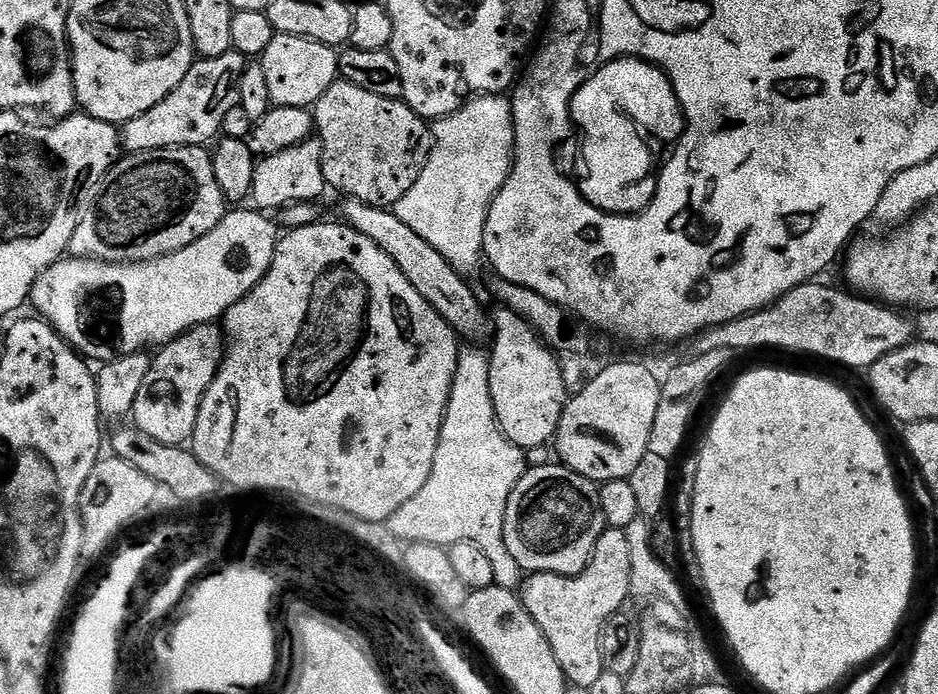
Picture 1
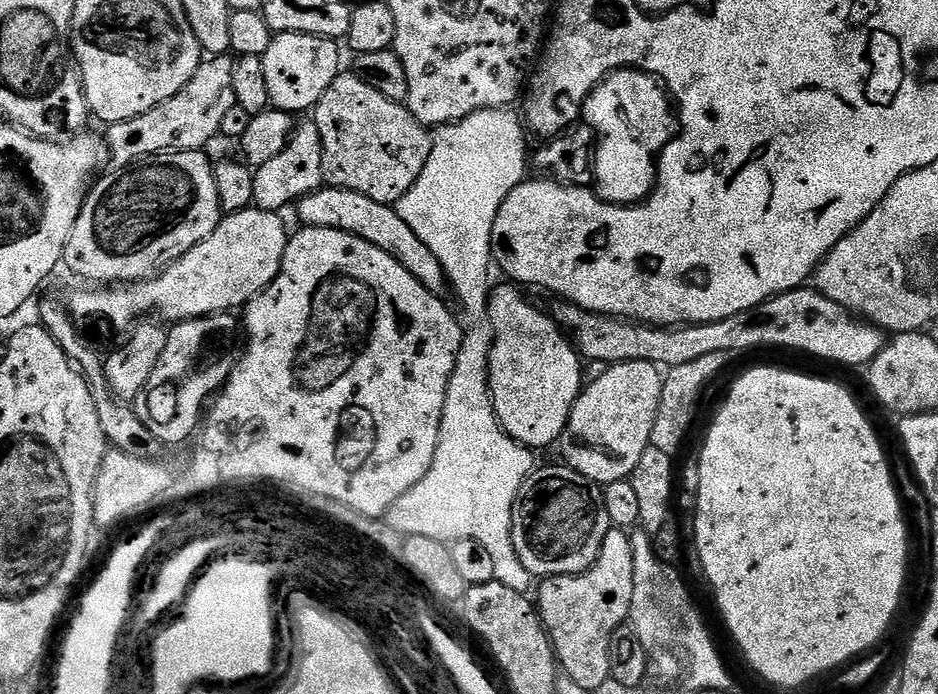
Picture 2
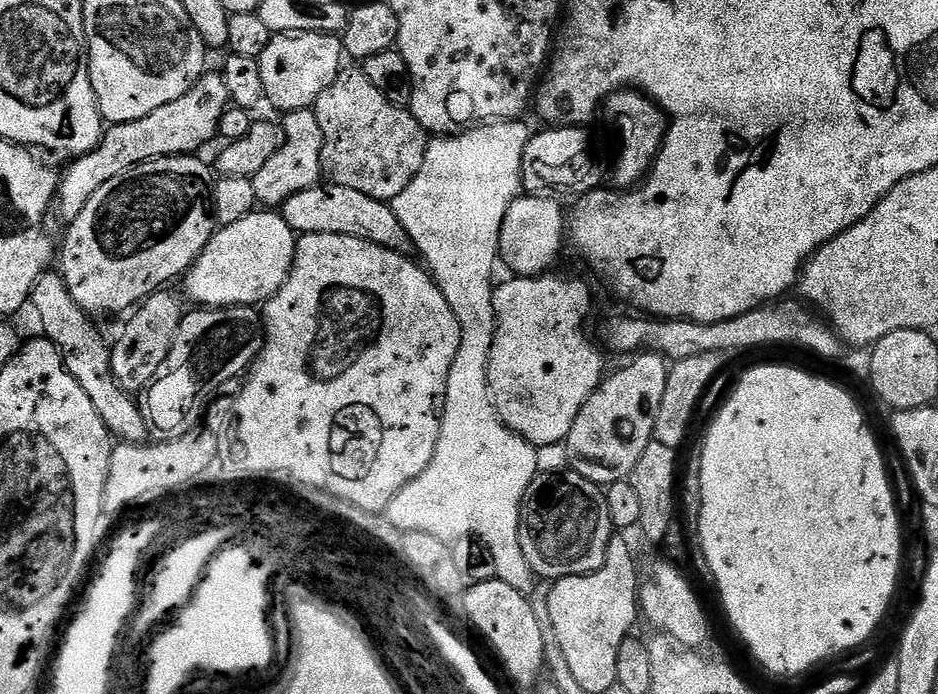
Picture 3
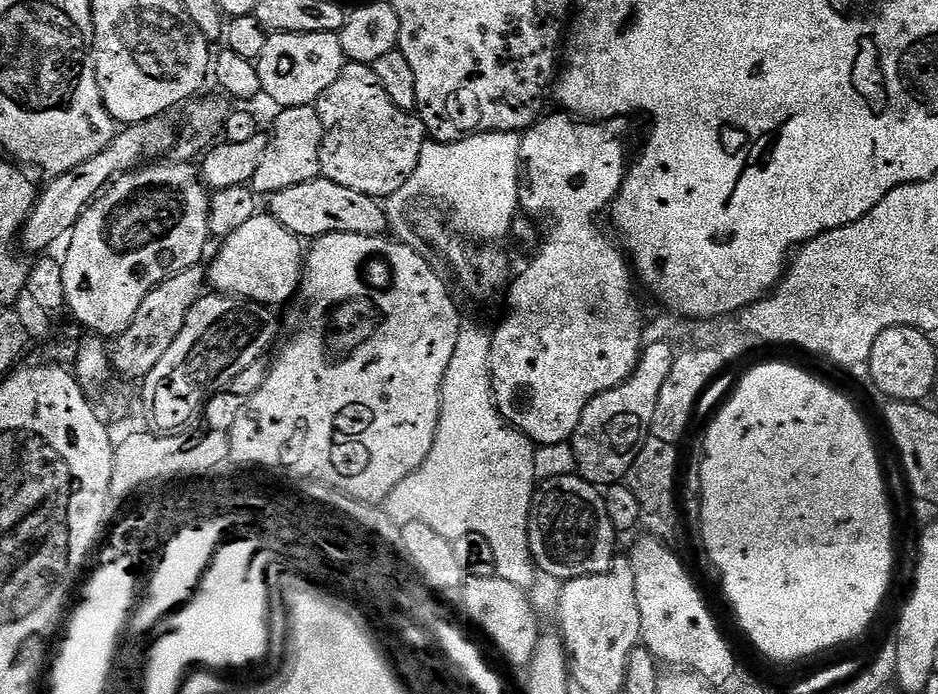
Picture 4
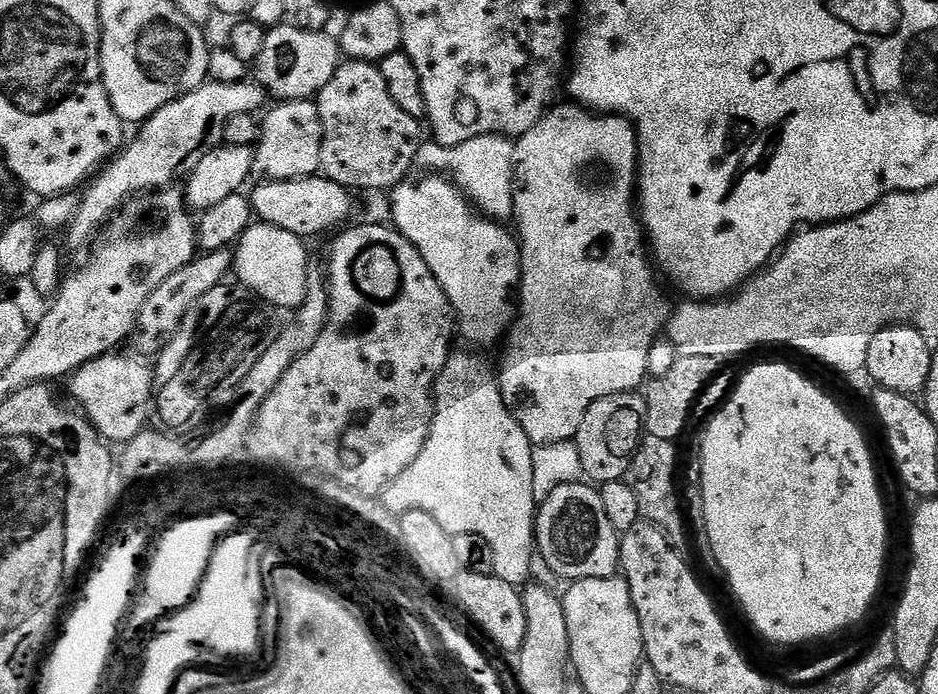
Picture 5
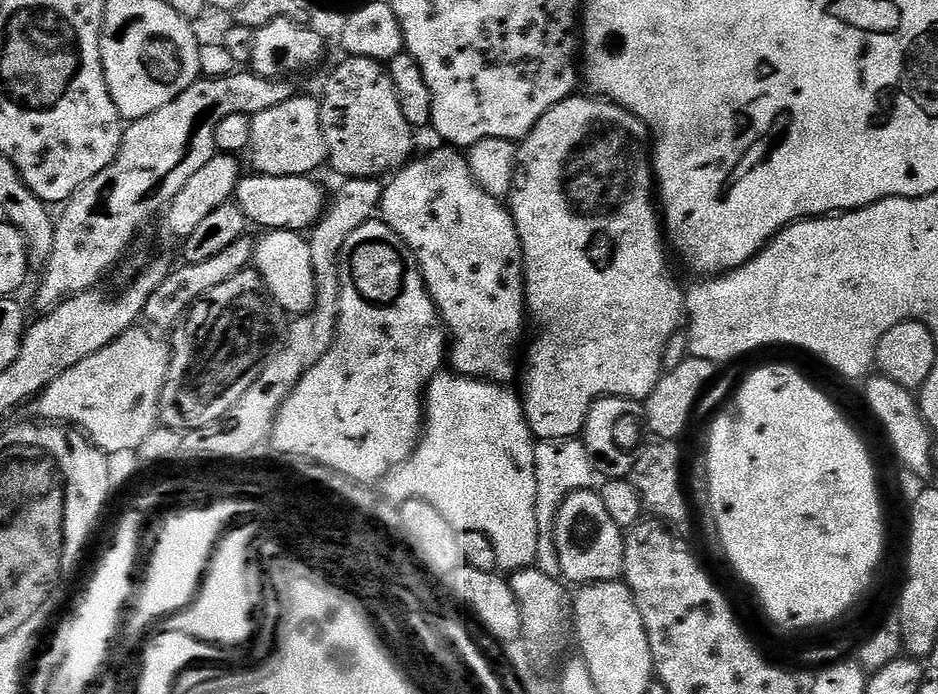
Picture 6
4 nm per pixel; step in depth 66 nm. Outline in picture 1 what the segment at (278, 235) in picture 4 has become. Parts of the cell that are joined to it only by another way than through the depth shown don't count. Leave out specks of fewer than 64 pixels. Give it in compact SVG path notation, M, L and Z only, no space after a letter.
M229 211L222 222L210 230L210 234L198 238L198 242L190 242L190 246L182 250L159 256L156 260L115 264L87 256L61 258L34 282L31 307L36 307L40 311L37 312L39 319L49 324L71 348L89 361L110 361L118 356L166 345L199 324L219 321L241 298L250 294L250 290L254 290L254 286L258 286L270 270L276 253L278 231L264 217L267 215L263 211L251 211Z

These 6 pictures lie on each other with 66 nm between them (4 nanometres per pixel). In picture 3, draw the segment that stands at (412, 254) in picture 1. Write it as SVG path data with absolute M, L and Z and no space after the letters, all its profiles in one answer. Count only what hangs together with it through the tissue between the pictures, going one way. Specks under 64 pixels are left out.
M324 182L302 190L282 205L282 215L297 234L346 234L350 238L369 240L405 254L411 253L414 248L412 239L406 230L402 230L402 222L398 222L398 214L394 214L391 203L370 198L370 194L362 194L362 190L350 190L350 186Z

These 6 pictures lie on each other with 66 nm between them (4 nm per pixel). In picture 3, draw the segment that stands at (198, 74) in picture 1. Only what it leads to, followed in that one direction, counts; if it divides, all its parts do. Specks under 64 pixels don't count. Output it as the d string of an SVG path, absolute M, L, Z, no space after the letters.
M205 71L200 80L182 98L174 98L174 102L166 102L166 106L158 106L158 110L150 110L146 118L138 118L134 122L113 124L104 133L104 139L92 152L75 157L72 164L59 177L54 201L54 212L64 219L65 225L74 222L78 214L82 214L86 202L94 198L94 193L101 186L106 186L110 178L118 178L126 170L136 164L144 164L148 160L157 160L163 156L186 156L199 153L200 147L211 136L220 131L222 114L230 106L226 82L219 71Z

